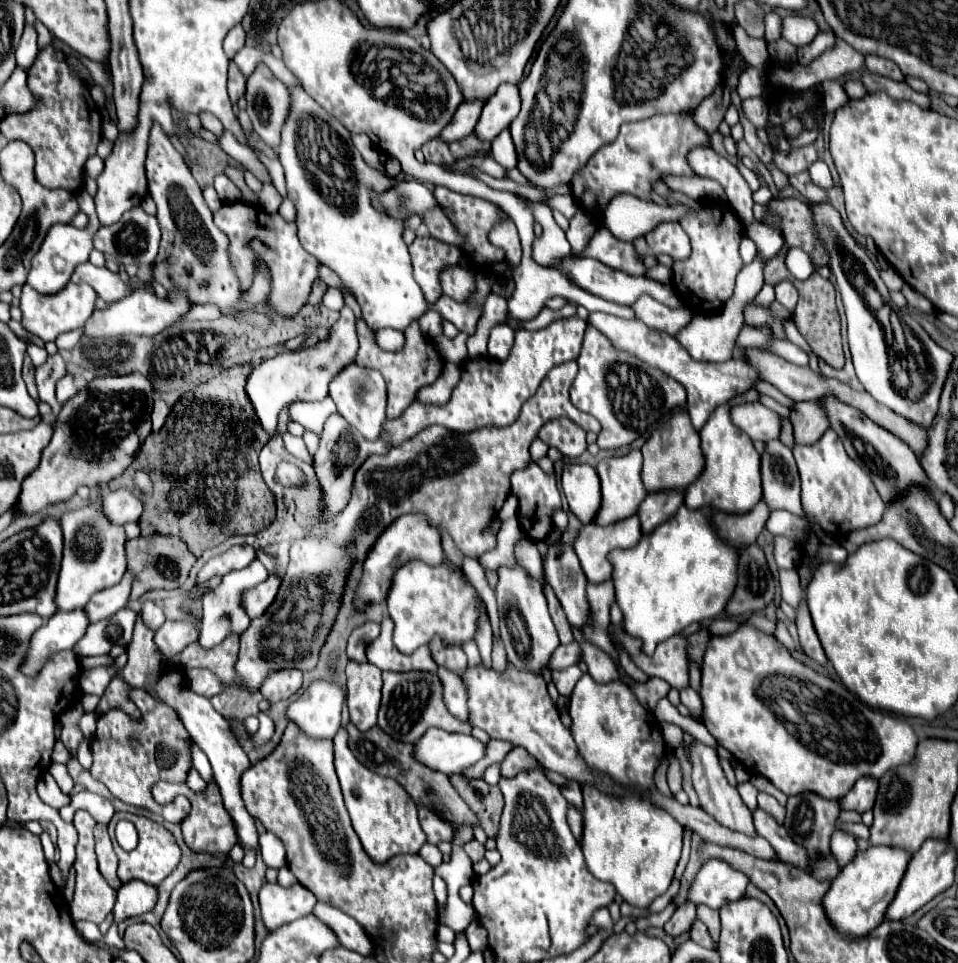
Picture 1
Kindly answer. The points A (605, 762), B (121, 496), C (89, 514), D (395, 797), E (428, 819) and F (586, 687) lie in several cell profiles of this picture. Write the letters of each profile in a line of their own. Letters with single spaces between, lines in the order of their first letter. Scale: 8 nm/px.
A F
B
C
D
E

